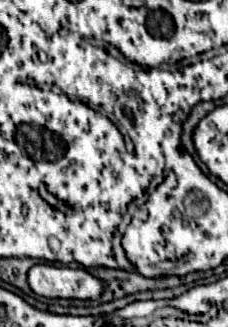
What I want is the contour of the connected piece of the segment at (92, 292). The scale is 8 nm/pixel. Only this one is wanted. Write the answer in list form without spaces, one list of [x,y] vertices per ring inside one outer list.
[[[36,264],[28,272],[30,288],[44,298],[96,300],[104,292],[104,282],[84,268]]]

